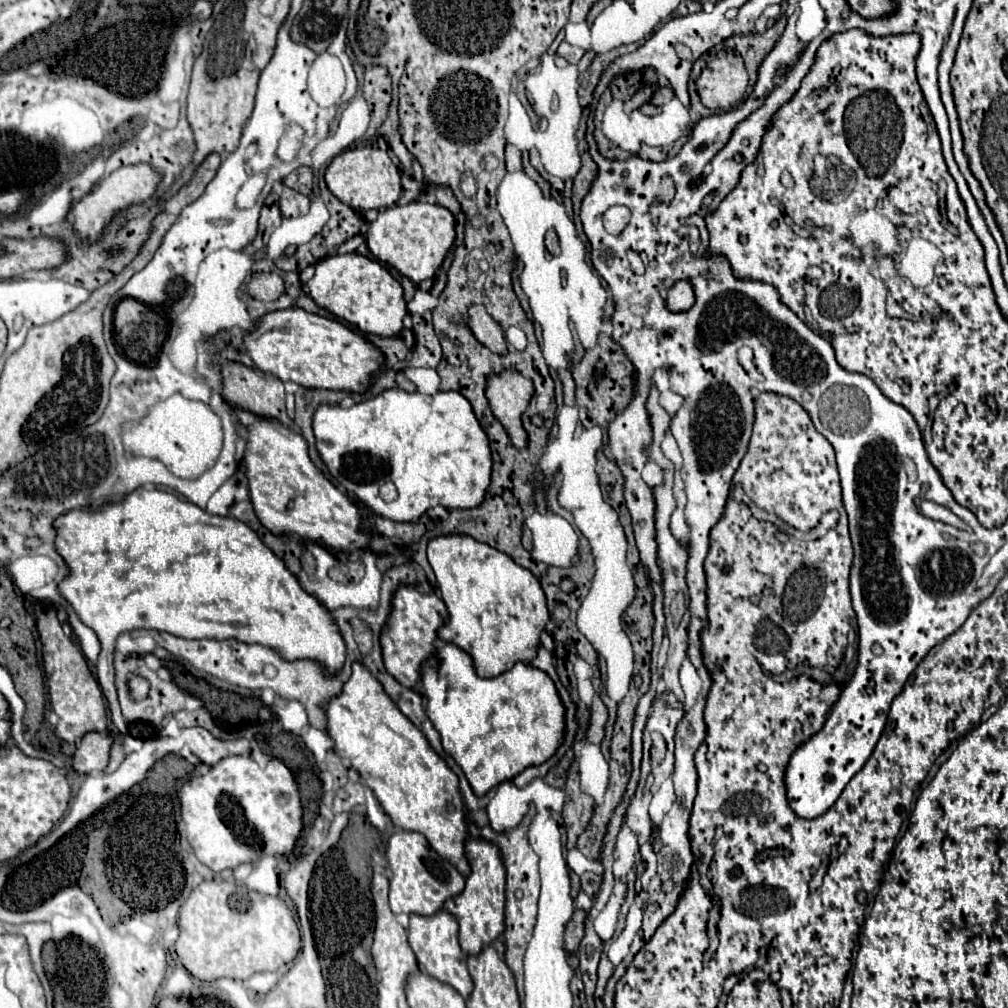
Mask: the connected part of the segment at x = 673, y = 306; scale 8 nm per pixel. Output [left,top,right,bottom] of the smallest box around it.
[666,280,694,314]

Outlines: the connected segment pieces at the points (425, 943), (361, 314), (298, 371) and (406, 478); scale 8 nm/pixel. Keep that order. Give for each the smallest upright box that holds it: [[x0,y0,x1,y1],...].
[[408,910,472,998],[306,254,408,336],[242,308,384,392],[312,388,492,522]]

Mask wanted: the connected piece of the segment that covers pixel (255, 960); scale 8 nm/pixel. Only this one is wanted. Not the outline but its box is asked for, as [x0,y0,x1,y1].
[176,880,300,982]

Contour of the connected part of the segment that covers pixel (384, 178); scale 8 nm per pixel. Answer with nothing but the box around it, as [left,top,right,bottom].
[324,146,402,212]

